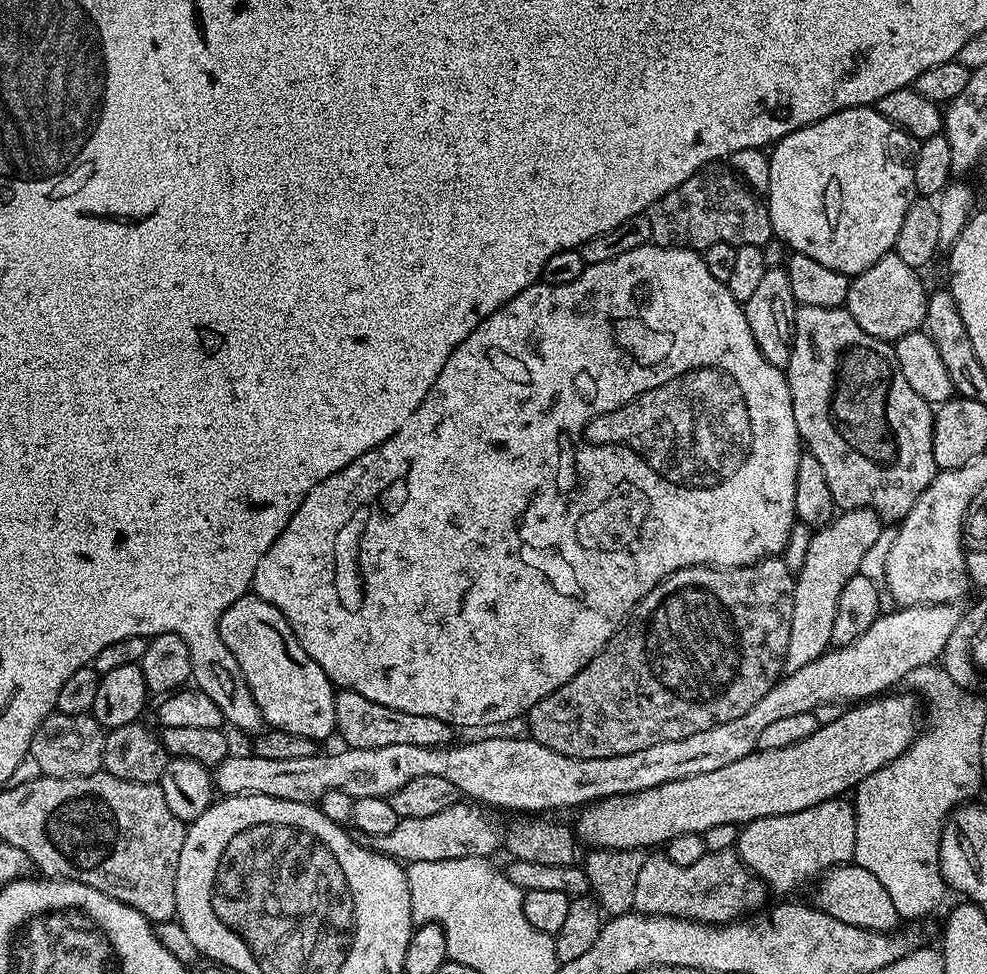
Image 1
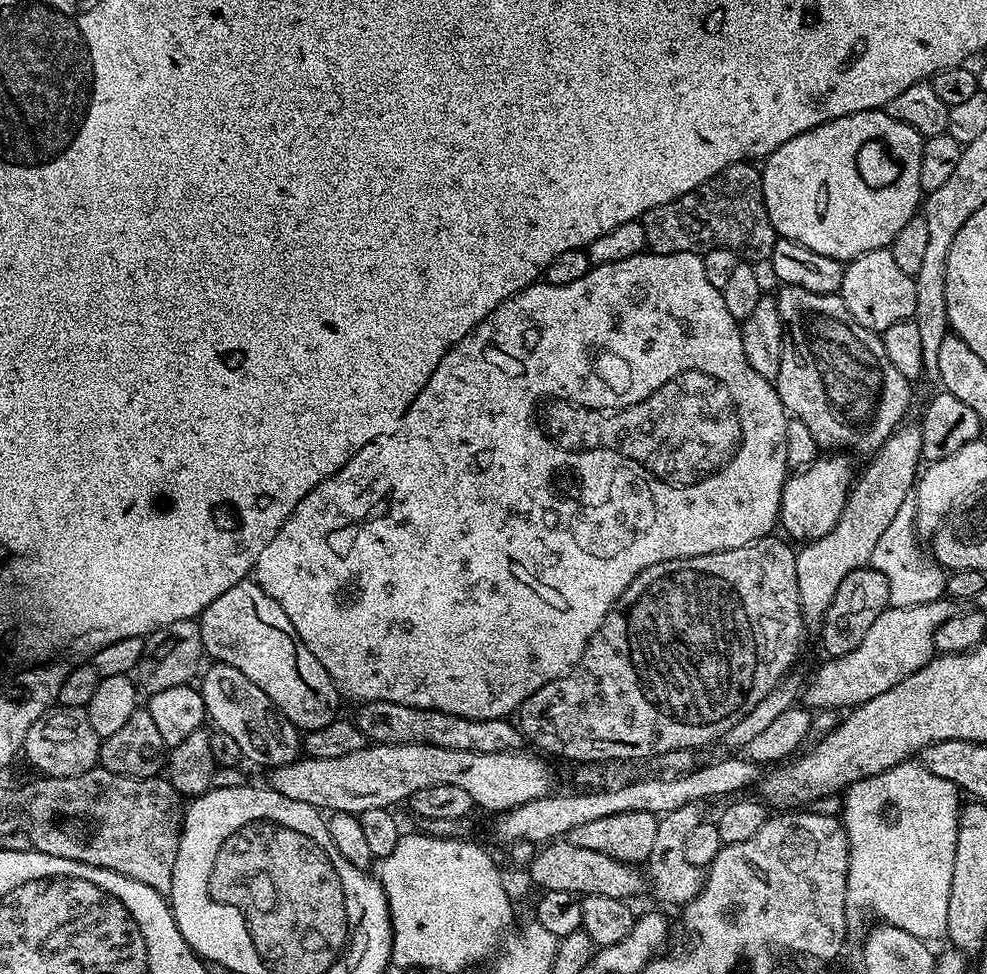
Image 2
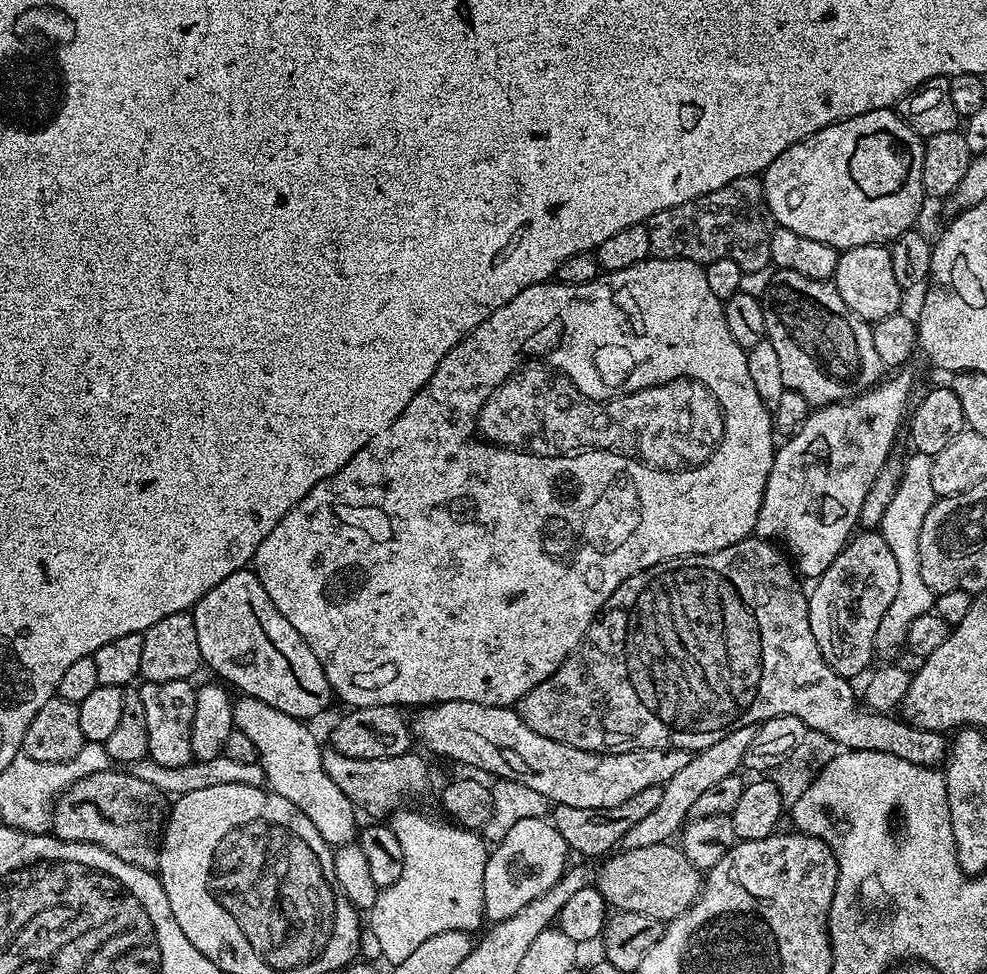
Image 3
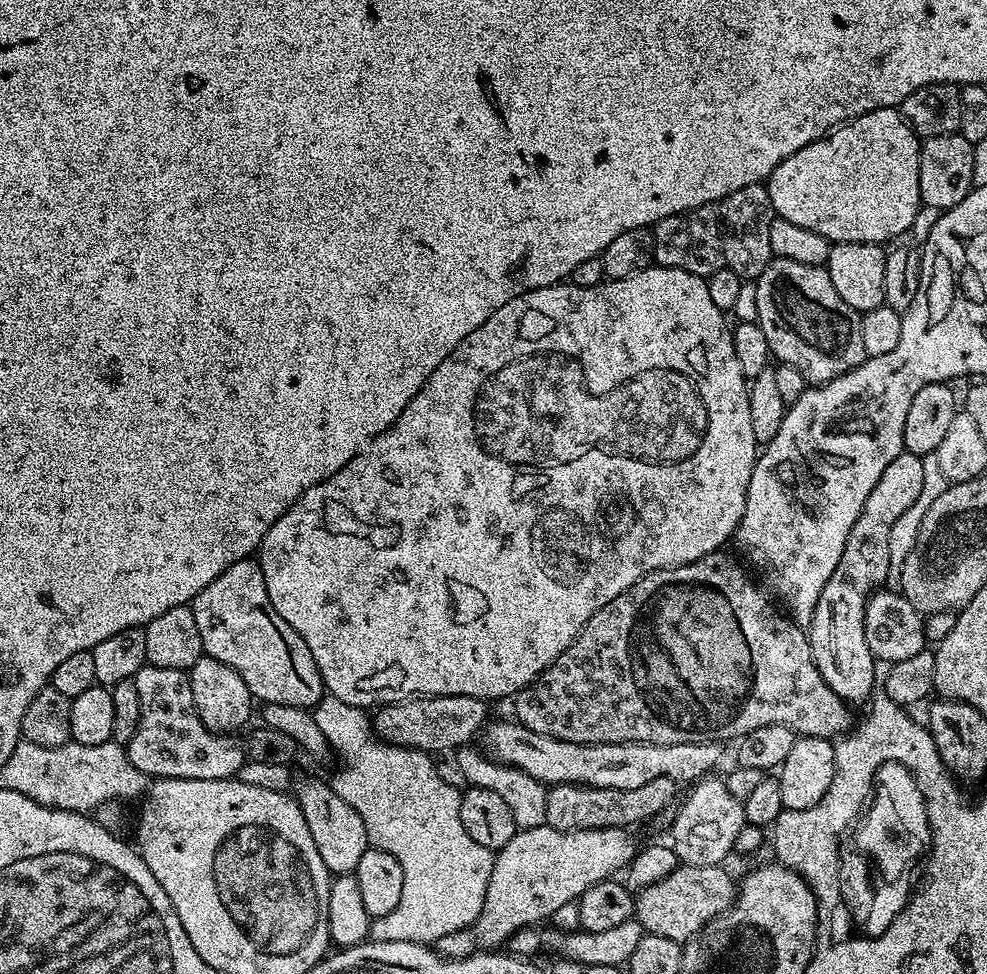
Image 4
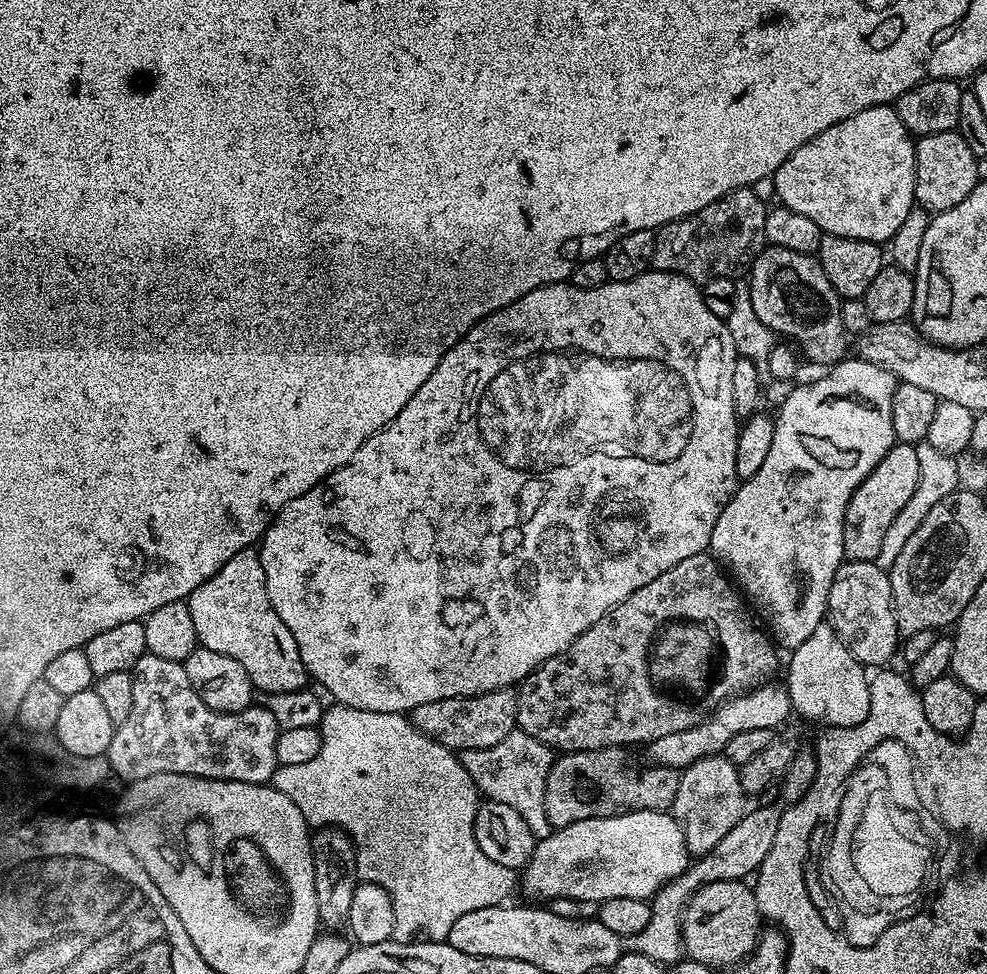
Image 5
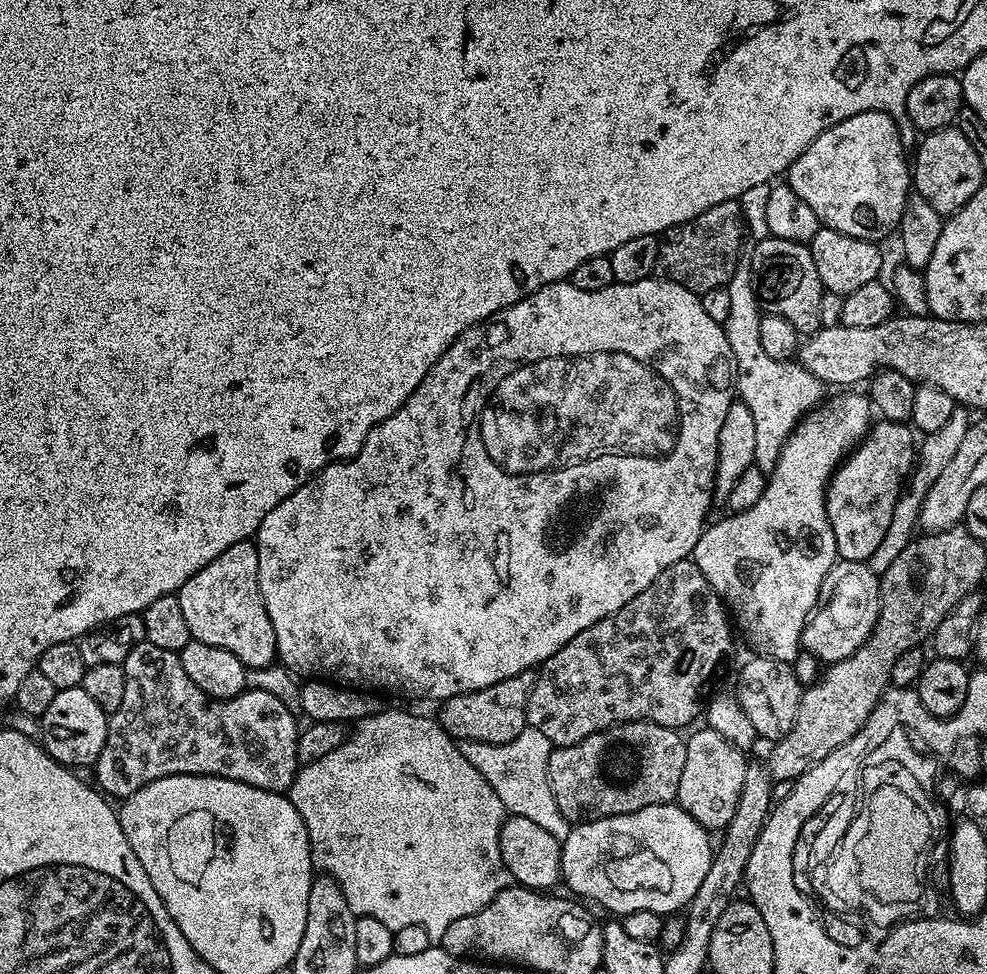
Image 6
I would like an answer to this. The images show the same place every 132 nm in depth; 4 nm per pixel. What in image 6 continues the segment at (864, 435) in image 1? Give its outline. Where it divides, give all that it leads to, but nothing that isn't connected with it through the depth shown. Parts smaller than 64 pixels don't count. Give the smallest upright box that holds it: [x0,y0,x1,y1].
[750,236,825,334]

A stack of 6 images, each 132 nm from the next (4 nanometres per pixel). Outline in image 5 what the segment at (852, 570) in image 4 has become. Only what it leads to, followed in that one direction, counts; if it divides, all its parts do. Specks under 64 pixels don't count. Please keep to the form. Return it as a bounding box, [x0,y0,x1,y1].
[786,444,918,728]

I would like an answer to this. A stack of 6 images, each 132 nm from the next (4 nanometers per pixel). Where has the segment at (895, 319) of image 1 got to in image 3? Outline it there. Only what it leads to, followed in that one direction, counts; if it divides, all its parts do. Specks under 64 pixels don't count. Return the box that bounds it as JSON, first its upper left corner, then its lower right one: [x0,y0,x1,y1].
[834,244,902,322]

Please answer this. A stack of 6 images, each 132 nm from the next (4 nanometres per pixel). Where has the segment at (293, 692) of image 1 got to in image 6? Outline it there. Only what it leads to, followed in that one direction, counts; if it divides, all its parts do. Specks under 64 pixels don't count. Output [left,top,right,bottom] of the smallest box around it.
[178,540,277,668]

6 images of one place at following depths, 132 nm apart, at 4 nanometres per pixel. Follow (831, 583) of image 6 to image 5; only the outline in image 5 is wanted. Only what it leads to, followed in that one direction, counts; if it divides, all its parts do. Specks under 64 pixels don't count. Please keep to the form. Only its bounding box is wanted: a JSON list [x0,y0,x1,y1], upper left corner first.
[826,560,902,666]

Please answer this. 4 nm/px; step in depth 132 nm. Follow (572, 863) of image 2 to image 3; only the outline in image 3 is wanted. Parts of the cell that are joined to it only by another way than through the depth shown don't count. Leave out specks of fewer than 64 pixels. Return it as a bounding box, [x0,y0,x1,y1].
[594,842,702,922]

